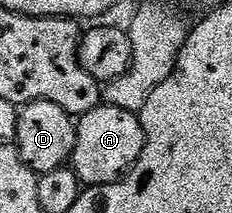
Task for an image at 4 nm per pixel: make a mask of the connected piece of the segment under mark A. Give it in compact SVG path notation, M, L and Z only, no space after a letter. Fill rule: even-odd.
M103 102L99 107L78 117L75 126L75 152L69 164L83 186L112 184L123 179L138 162L146 141L147 136L136 113Z

